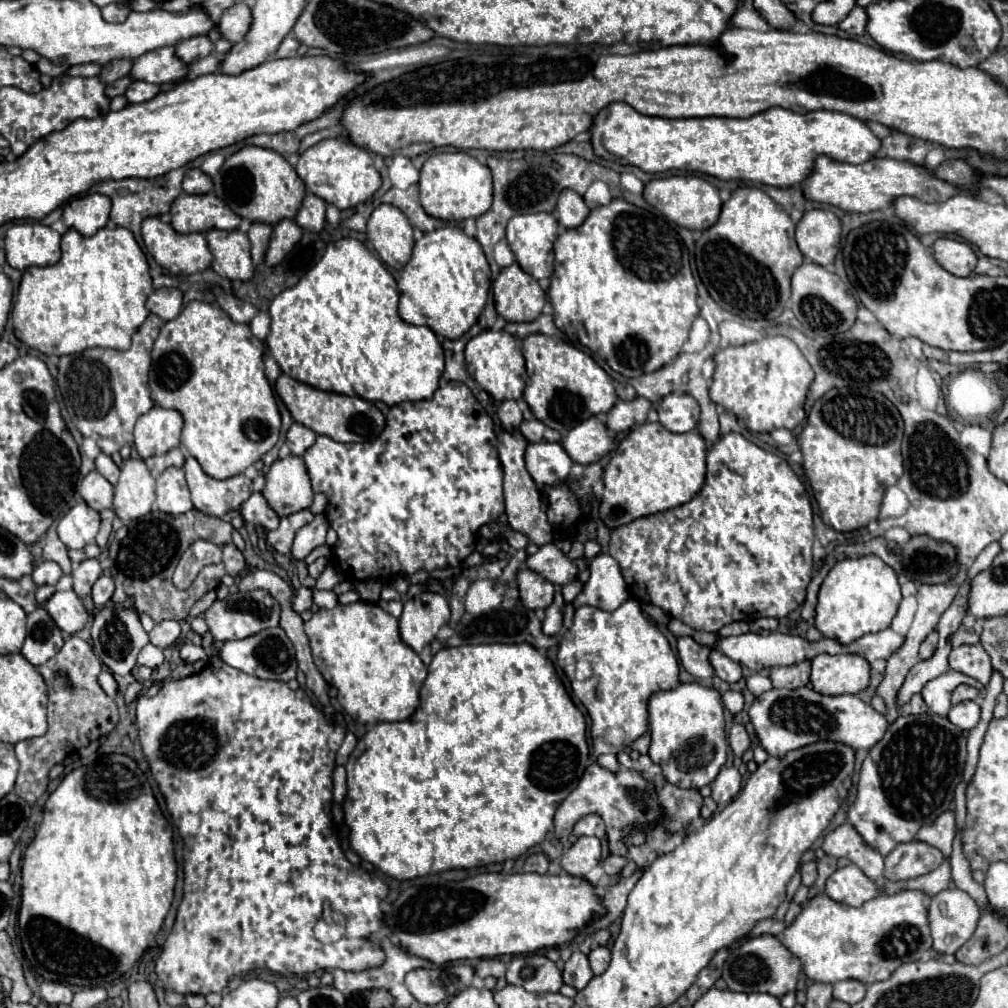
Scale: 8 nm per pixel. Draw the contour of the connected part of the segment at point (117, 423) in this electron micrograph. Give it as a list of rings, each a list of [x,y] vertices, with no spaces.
[[[148,315],[142,327],[132,335],[132,347],[128,351],[94,347],[86,349],[82,355],[60,357],[56,381],[72,423],[84,437],[94,439],[106,455],[112,455],[120,451],[124,443],[130,443],[134,439],[132,431],[136,419],[154,407],[148,385],[148,371],[152,343],[156,341],[162,325],[164,321],[160,321],[160,317]]]

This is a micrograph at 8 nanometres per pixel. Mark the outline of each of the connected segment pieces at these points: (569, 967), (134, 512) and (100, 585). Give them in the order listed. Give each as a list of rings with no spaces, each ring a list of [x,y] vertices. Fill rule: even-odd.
[[[574,951],[572,957],[564,965],[562,977],[564,977],[566,985],[576,987],[578,991],[584,989],[588,985],[588,981],[594,977],[594,973],[592,973],[592,969],[588,965],[588,957],[584,953],[580,953],[580,951]]]
[[[126,459],[122,465],[120,479],[114,487],[116,515],[124,523],[148,515],[156,499],[154,485],[154,477],[150,475],[142,459]]]
[[[104,573],[104,575],[94,583],[94,587],[92,587],[92,599],[94,599],[94,603],[96,603],[98,607],[102,607],[104,603],[110,601],[112,593],[114,593],[114,581],[112,581],[110,575]]]

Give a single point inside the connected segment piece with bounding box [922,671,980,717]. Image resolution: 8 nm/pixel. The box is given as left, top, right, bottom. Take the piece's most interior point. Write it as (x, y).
(936, 693)

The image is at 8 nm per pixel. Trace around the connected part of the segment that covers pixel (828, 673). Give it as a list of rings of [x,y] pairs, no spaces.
[[[818,655],[810,675],[814,691],[822,695],[858,693],[868,687],[870,665],[860,655]]]

